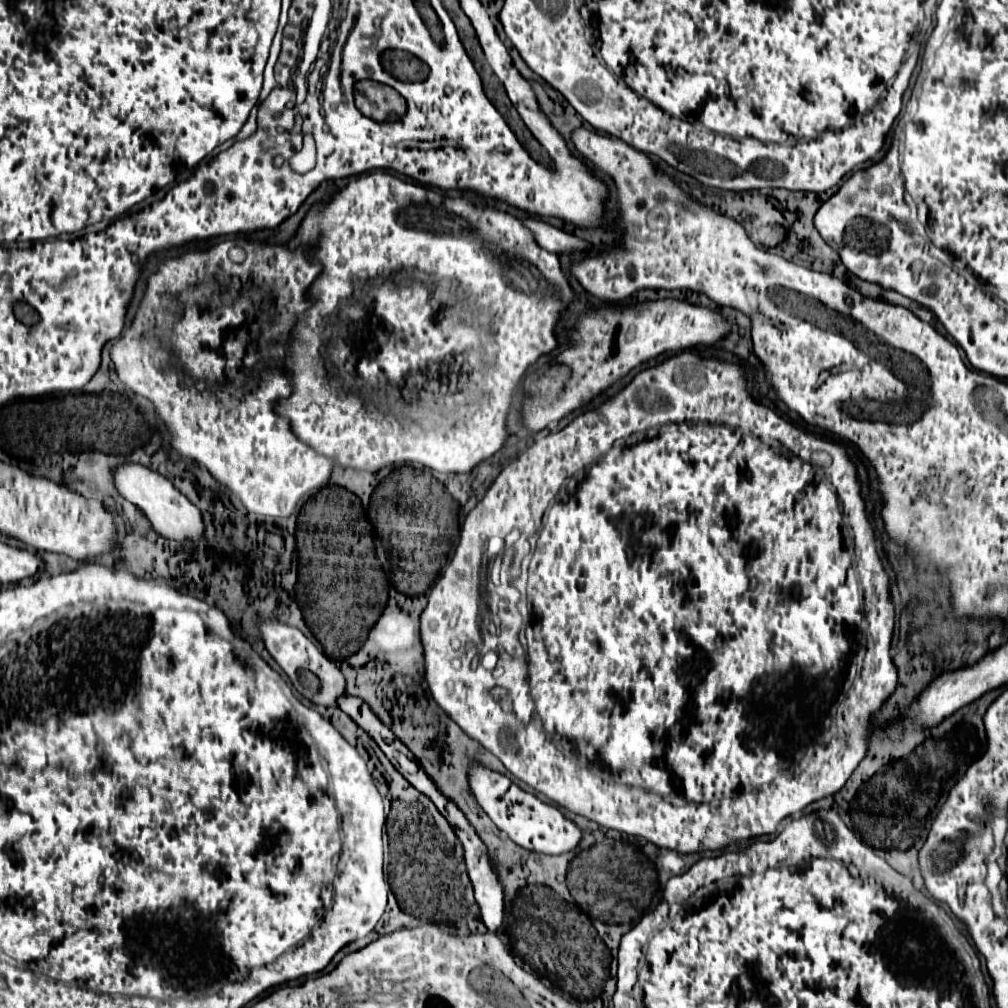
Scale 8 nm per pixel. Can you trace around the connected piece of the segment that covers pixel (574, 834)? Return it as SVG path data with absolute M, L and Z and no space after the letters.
M475 764L469 774L469 784L471 784L471 790L473 790L479 806L489 814L489 818L495 822L495 826L499 830L503 830L515 844L519 844L527 850L551 854L551 856L571 852L579 846L583 832L573 820L569 820L557 806L541 802L535 794L521 790L507 776L485 770Z

